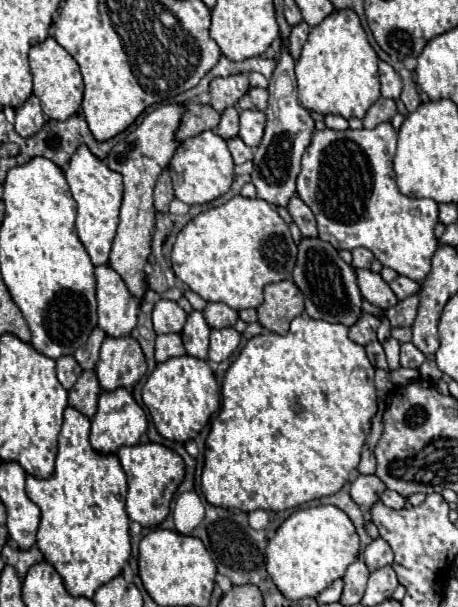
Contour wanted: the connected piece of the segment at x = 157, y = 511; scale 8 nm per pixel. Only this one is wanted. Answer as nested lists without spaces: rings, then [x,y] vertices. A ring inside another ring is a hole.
[[[136,444],[122,446],[118,450],[118,458],[128,476],[128,496],[126,496],[126,512],[130,520],[136,520],[144,528],[158,526],[170,512],[170,500],[184,480],[184,460],[170,448],[162,444]]]

